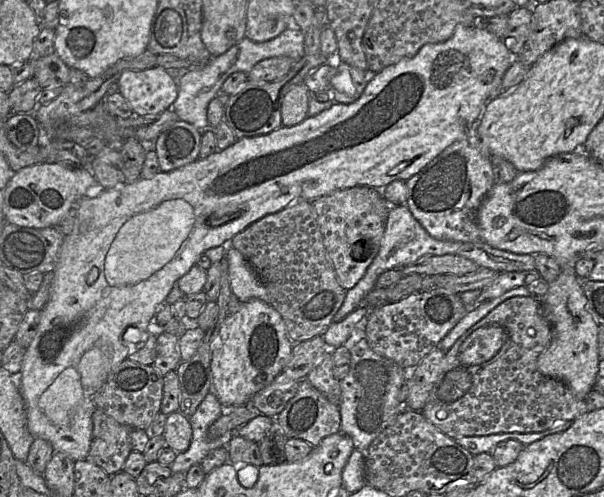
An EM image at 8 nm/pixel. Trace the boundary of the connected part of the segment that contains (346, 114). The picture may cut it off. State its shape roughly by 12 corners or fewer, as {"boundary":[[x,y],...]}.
{"boundary":[[458,24],[351,103],[76,203],[16,376],[86,460],[94,395],[199,256],[406,181],[514,56]]}

